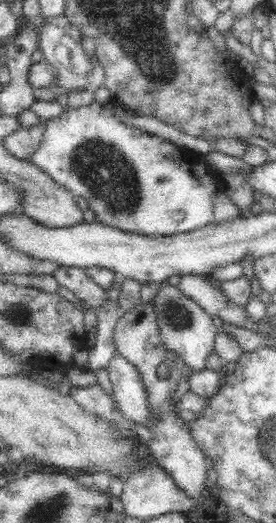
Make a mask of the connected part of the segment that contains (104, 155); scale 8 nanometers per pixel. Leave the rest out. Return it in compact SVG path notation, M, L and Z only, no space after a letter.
M66 101L62 102L64 107L63 114L59 118L48 121L47 127L45 127L45 133L43 133L43 141L41 141L39 149L29 157L29 162L33 162L42 171L45 171L45 174L48 174L53 179L53 182L65 187L65 190L71 192L73 195L84 197L88 201L88 207L95 212L95 222L109 227L116 227L121 231L128 231L129 233L163 237L187 233L200 227L205 227L210 223L229 221L234 217L241 216L237 204L225 192L225 185L222 180L223 174L217 171L217 169L209 167L203 155L199 153L193 154L189 150L182 150L172 143L171 140L165 140L165 138L143 132L137 127L122 123L106 109L105 105L98 102L81 107L80 109L69 108Z

